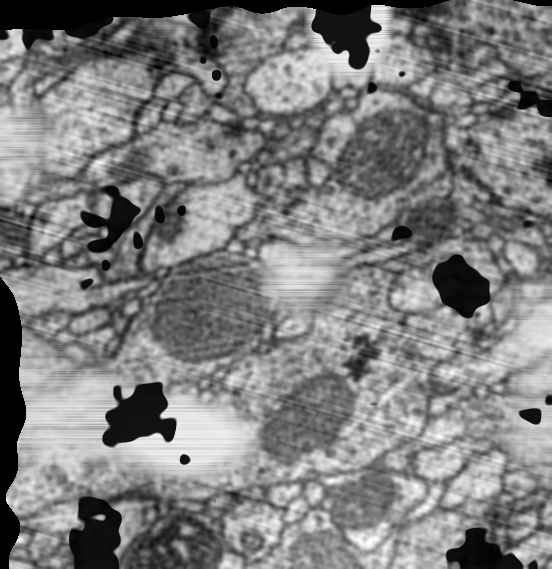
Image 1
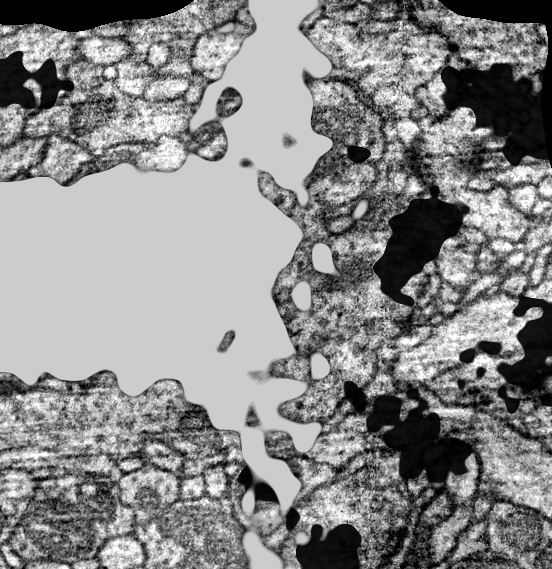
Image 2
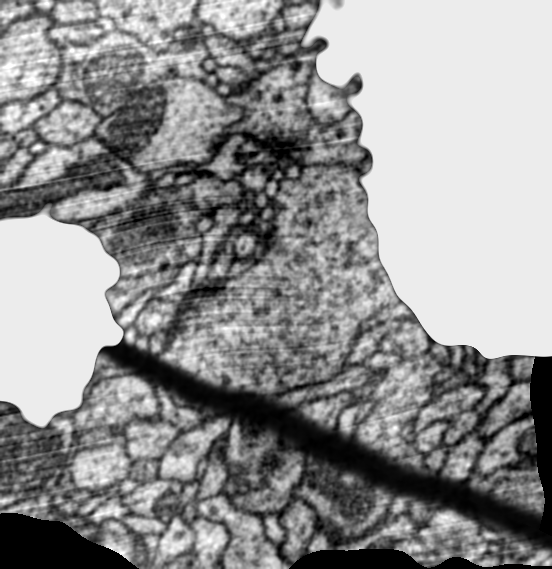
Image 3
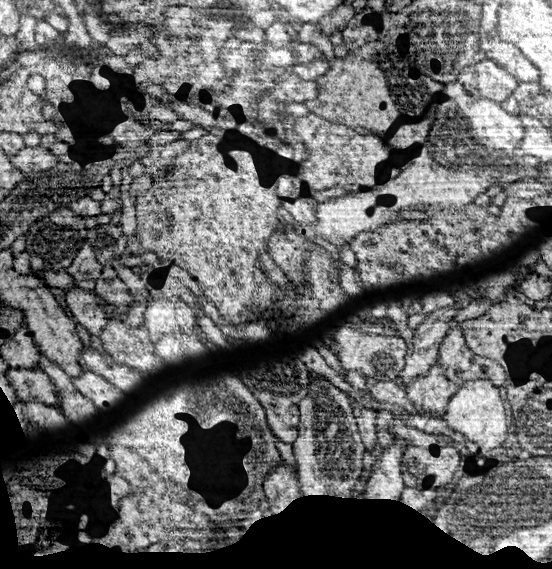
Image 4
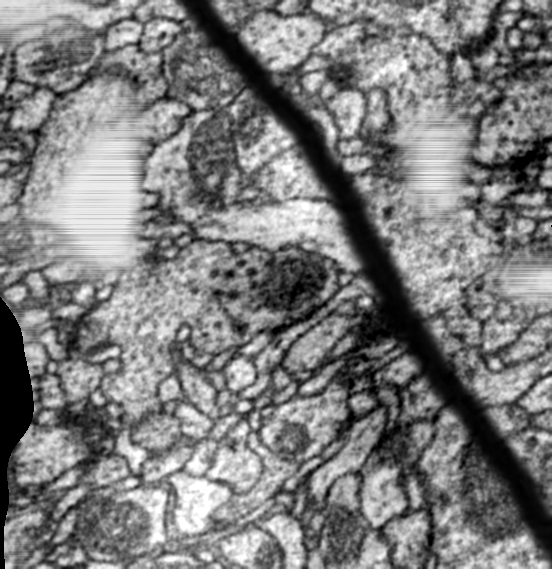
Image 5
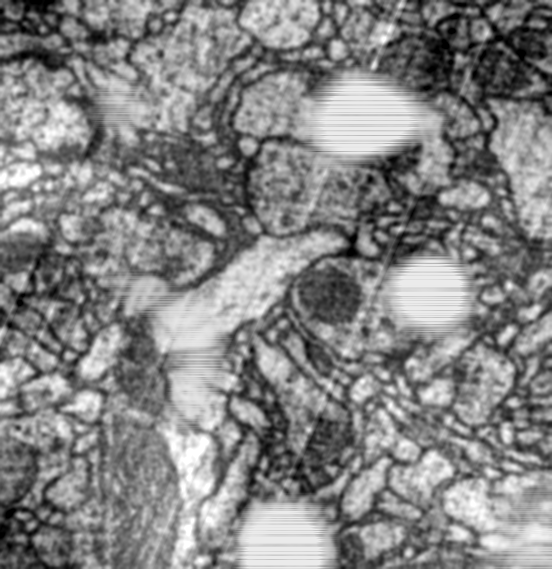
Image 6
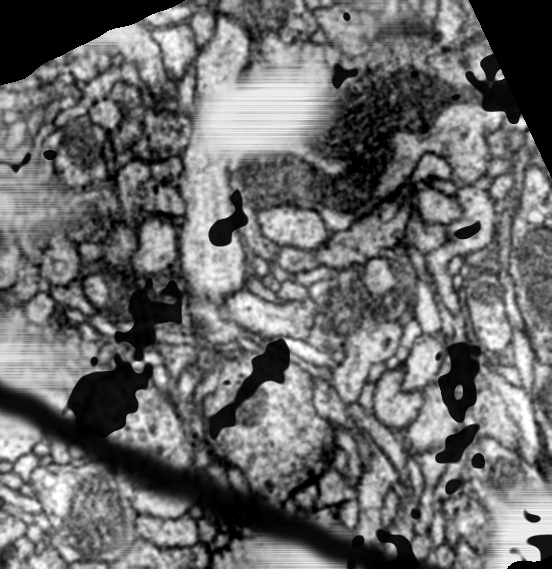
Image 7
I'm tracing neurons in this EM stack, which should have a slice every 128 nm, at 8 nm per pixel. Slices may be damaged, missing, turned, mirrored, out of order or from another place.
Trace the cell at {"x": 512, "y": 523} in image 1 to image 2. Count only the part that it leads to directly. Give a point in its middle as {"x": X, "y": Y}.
{"x": 433, "y": 515}

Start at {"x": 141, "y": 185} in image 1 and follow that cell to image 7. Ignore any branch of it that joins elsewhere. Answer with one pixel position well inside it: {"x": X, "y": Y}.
{"x": 183, "y": 530}

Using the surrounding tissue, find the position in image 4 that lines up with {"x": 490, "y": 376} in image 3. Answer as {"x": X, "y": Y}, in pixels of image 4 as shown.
{"x": 82, "y": 373}

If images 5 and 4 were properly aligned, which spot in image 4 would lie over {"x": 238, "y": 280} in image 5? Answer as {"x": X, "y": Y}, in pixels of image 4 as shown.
{"x": 437, "y": 250}

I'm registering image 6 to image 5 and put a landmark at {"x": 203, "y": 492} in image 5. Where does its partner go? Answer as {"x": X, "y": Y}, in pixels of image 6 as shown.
{"x": 414, "y": 487}

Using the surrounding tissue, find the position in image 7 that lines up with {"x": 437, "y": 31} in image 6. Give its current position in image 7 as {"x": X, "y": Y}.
{"x": 82, "y": 555}

